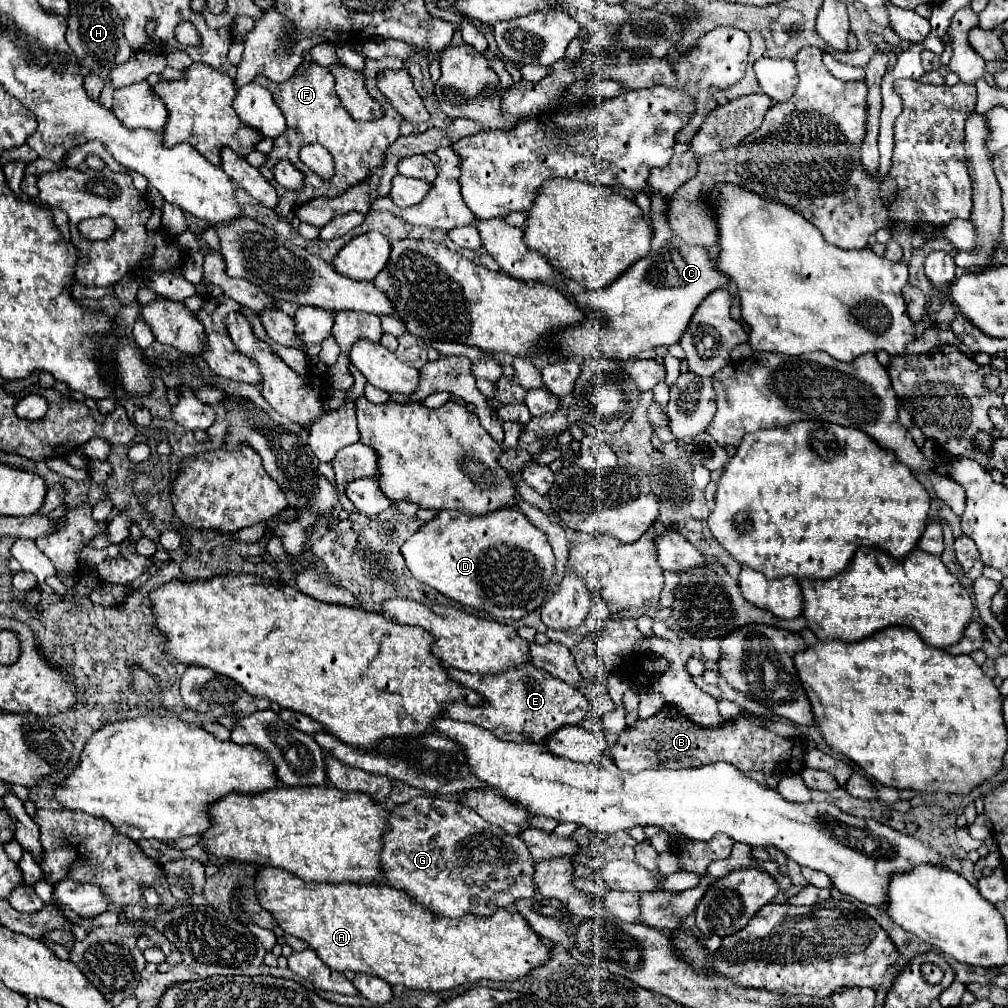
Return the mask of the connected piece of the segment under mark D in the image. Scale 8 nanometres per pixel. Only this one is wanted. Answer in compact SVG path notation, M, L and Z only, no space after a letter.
M503 508L485 516L441 510L401 546L401 552L407 568L419 582L435 588L443 596L453 598L463 606L485 610L499 620L521 620L525 614L537 610L543 604L555 562L553 550L549 542L545 542L545 534L541 534L541 530L533 530L533 526L525 522L525 516L517 508Z

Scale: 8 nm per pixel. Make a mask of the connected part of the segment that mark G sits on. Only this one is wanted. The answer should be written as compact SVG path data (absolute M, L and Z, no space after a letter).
M419 796L413 802L391 810L381 856L387 884L405 890L419 904L427 906L439 916L461 918L463 914L475 914L487 918L499 908L511 908L517 900L531 898L535 890L535 860L529 854L527 844L519 836L505 834L505 830L485 822L475 810L457 800Z

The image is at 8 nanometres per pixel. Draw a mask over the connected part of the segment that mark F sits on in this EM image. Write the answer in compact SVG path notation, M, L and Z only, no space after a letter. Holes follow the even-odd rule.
M385 56L381 60L365 58L365 86L367 86L369 94L385 110L385 118L379 118L377 122L357 122L357 120L353 120L349 116L349 112L341 106L339 96L335 94L335 78L333 78L331 70L323 68L315 62L311 62L307 68L297 68L297 72L281 84L271 82L271 80L261 78L261 76L257 78L257 82L271 92L273 100L277 102L283 116L287 118L287 132L275 140L273 152L267 154L267 164L263 164L259 168L259 172L267 178L267 181L274 186L277 194L279 194L279 204L275 208L277 216L287 216L293 206L305 204L313 198L337 196L337 194L345 192L349 186L355 186L357 182L363 182L369 176L369 170L373 170L373 166L381 166L381 158L383 158L387 146L393 144L393 140L399 138L399 124L403 122L403 118L395 112L391 102L375 85L377 74L385 68L403 68L403 60L401 58L391 58L391 56ZM311 142L321 144L335 158L335 186L327 186L313 170L309 170L299 160L299 148L303 144L311 144ZM277 160L289 160L297 170L303 172L303 176L305 176L303 184L305 186L301 190L297 190L297 192L287 190L287 188L283 188L276 181L273 181L271 169L277 164Z

